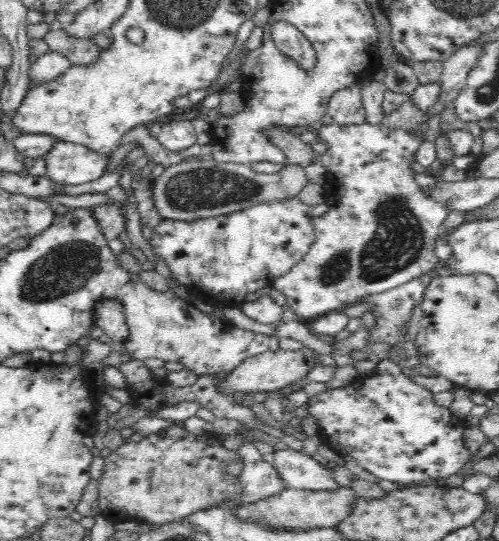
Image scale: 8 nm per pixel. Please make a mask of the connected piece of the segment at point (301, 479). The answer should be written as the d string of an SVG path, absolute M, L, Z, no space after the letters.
M275 449L273 466L285 481L287 489L332 492L338 490L331 470L319 464L304 451Z

